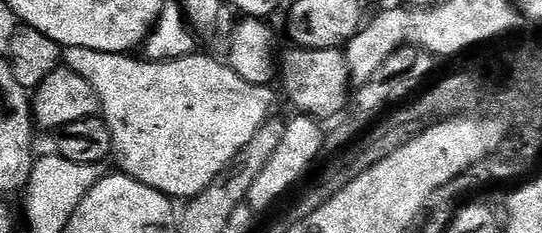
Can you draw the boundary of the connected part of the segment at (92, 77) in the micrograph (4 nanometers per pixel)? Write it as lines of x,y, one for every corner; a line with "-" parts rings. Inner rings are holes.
79,47
78,49
64,50
63,65
64,68
75,71
75,75
83,75
83,79
87,79
87,83
91,83
91,87
97,96
100,116
104,117
107,127
111,131
115,161
117,157
116,168
120,172
127,177
133,177
139,183
143,183
155,191
159,191
170,199
178,199
177,197
188,199
199,195
219,174
229,167
235,159
235,155
239,155
239,151
243,151
243,147
247,147
247,143
251,143
251,135
255,135
255,131
259,131
259,127
263,127
263,123
270,120
272,113
269,112
273,109
272,92
274,90
268,85
247,83
247,79
240,77
224,60
216,61
213,57
204,57
200,51
194,51
188,57
171,59
170,61
150,61
142,59
140,56
138,56
139,58
133,56
137,55
104,53
103,51
91,51
87,47

